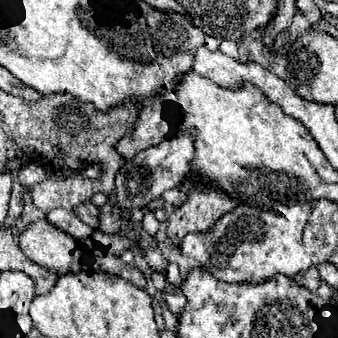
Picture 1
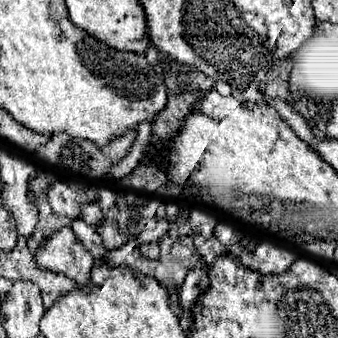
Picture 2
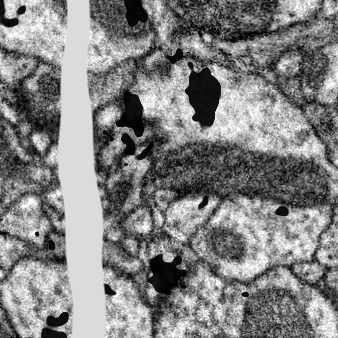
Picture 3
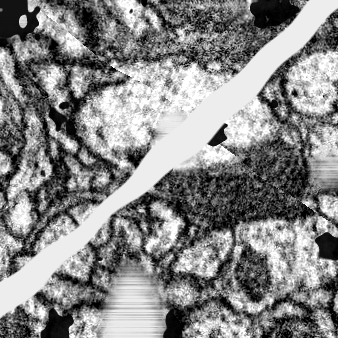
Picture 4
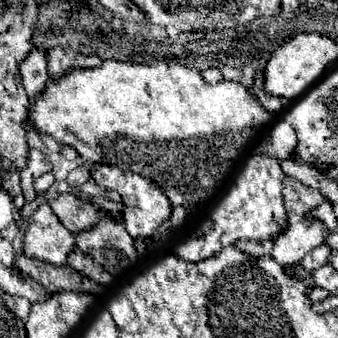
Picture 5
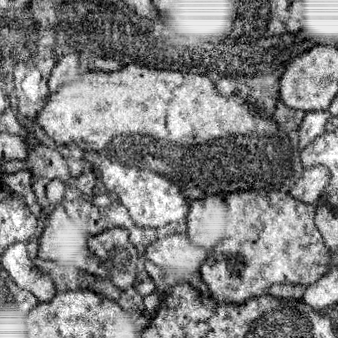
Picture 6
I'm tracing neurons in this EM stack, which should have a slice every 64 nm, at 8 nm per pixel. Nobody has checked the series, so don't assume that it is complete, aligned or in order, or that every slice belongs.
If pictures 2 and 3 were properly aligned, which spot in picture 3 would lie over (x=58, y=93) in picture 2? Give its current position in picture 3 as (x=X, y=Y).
(x=40, y=29)

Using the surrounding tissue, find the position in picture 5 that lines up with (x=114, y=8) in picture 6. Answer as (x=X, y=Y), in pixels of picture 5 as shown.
(x=85, y=1)

